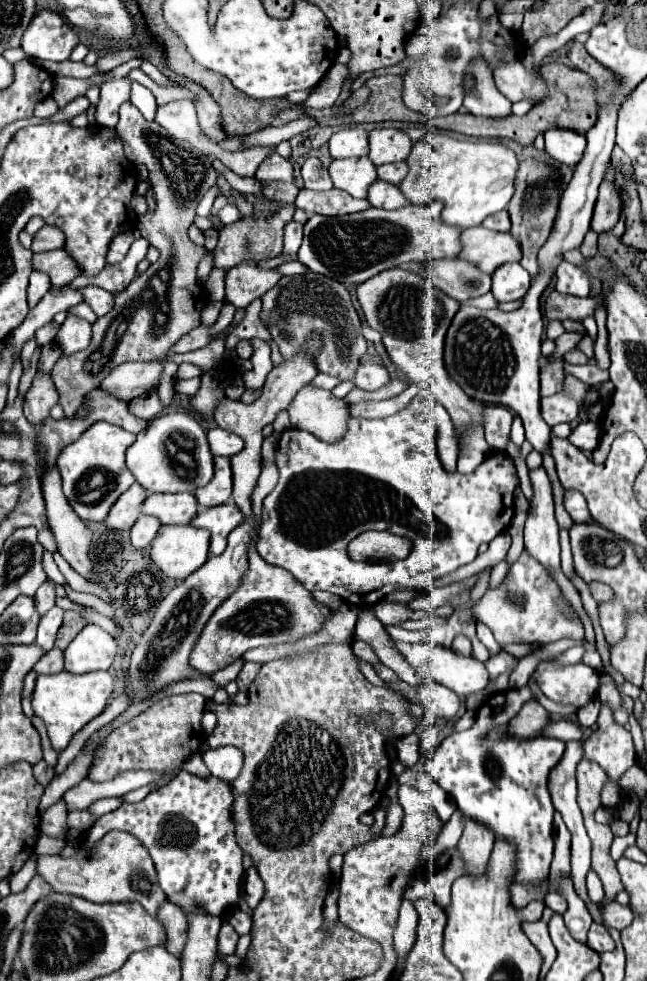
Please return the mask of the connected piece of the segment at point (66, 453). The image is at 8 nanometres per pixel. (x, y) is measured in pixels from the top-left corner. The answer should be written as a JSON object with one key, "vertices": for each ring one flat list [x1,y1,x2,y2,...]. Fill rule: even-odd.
{"vertices":[[95,421,75,443,67,445,59,457,57,457,57,467,61,471,61,479,63,479,63,493,69,501,69,505,75,509,75,513,83,519,83,521,103,521,111,509,111,505,117,501,117,497,135,483,131,471,125,467,125,449,135,441,135,435,125,431,123,427,119,425,113,425,113,423,107,423,107,421],[93,471,105,471,105,473,111,473,111,479,113,479,113,487,111,491,97,503,83,503,81,501,81,495,87,493,87,485,89,485,89,479,93,475]]}

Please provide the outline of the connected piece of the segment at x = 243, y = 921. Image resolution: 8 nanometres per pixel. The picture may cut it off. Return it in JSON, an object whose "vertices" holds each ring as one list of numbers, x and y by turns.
{"vertices":[[235,909,235,911,227,917,227,921,235,927,235,931,237,931,239,935,245,935,245,933,251,931,251,917,249,917,249,913,245,913,243,909]]}

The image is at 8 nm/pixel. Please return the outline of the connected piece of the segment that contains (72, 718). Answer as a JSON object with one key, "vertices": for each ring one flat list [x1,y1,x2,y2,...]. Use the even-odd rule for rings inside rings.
{"vertices":[[61,671,57,675,37,677,35,691,31,695,31,705,35,715,45,723,49,741,55,751,63,751,69,745,71,737,105,709,111,691,113,691,113,677,109,675,109,671,91,671,85,675]]}

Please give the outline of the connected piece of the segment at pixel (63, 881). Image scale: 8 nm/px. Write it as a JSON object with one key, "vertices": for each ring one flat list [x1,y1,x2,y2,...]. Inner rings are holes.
{"vertices":[[109,833,103,837,103,841,99,841,99,845,95,845,95,853,91,853,91,857,87,857,83,849,69,859,57,855,37,855,37,871,53,887,53,891,71,893,95,903,137,901,151,917,157,917,159,907,167,899,157,881,157,873,147,849,143,849,141,841,135,841,135,837,129,833]]}

